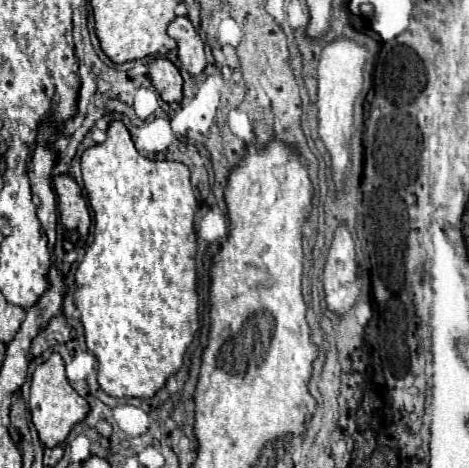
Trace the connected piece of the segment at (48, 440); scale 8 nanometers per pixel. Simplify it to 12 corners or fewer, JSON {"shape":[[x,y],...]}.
{"shape":[[53,353],[31,377],[29,409],[45,447],[61,445],[89,403]]}

